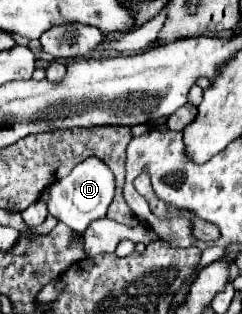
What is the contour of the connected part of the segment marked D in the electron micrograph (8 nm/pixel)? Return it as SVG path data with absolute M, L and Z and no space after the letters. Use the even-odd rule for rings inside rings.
M89 156L81 164L77 164L69 176L61 178L57 184L51 186L51 200L47 208L49 208L49 214L53 214L57 220L65 222L69 228L83 234L93 220L105 218L113 192L115 192L113 172L101 160L97 160L95 156Z

